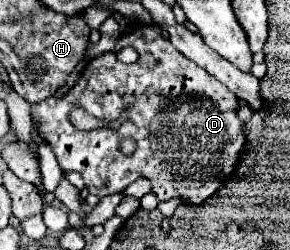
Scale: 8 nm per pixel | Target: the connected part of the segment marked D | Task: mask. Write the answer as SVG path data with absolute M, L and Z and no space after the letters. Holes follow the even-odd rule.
M139 25L131 33L119 37L115 49L119 51L123 47L133 47L139 53L139 59L127 65L117 59L115 51L91 59L85 65L83 75L67 95L49 97L47 101L41 101L39 105L31 107L33 123L39 127L39 133L45 139L45 143L49 143L55 151L59 167L63 171L77 171L83 177L91 195L115 195L139 177L147 177L151 181L151 193L157 195L157 201L177 197L185 205L201 205L219 191L225 179L229 179L235 173L239 165L239 155L245 149L247 139L243 133L243 121L237 119L239 99L221 81L211 77L203 67L195 65L193 61L187 61L187 57L183 57L171 45L171 41L165 41L161 37L161 31L153 25ZM71 107L83 107L87 113L101 119L119 119L123 113L127 117L117 131L79 131L69 123ZM121 137L131 137L137 141L137 151L133 155L127 157L119 151Z

